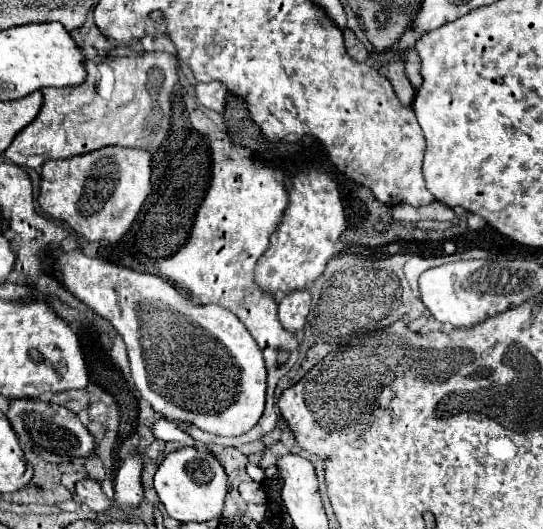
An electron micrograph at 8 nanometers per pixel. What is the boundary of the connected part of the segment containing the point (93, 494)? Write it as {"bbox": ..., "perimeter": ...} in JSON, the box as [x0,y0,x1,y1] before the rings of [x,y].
{"bbox":[76,477,110,513],"perimeter":[[[86,477],[76,483],[76,495],[84,505],[88,505],[94,513],[106,513],[110,509],[110,501],[104,495],[100,483],[92,477]]]}

